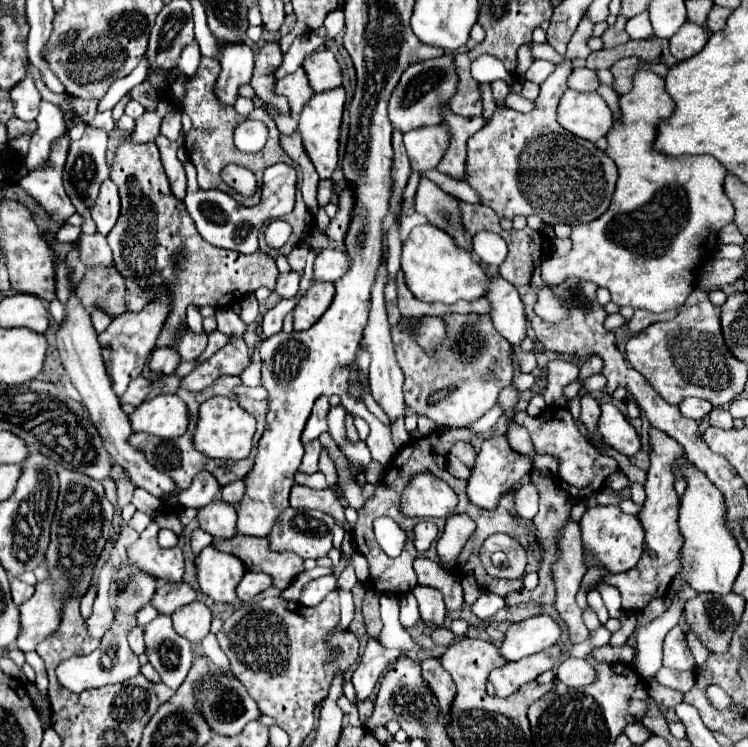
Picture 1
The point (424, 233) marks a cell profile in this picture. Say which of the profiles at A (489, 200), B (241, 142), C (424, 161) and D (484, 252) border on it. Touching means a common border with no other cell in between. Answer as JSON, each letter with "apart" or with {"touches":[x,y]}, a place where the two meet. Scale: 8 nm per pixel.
{"A":"apart","B":"apart","C":"apart","D":{"touches":[478,258]}}

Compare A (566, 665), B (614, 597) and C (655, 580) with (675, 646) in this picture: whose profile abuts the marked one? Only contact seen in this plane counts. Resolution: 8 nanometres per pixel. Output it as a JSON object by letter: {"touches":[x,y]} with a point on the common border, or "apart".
{"A":"apart","B":"apart","C":"apart"}

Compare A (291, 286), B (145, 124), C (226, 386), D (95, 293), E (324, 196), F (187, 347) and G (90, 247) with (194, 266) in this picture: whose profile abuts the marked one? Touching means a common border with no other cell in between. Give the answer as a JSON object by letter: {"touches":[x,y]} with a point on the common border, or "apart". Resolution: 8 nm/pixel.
{"A":{"touches":[276,281]},"B":{"touches":[140,143]},"C":"apart","D":{"touches":[125,282]},"E":"apart","F":{"touches":[178,326]},"G":{"touches":[109,248]}}

